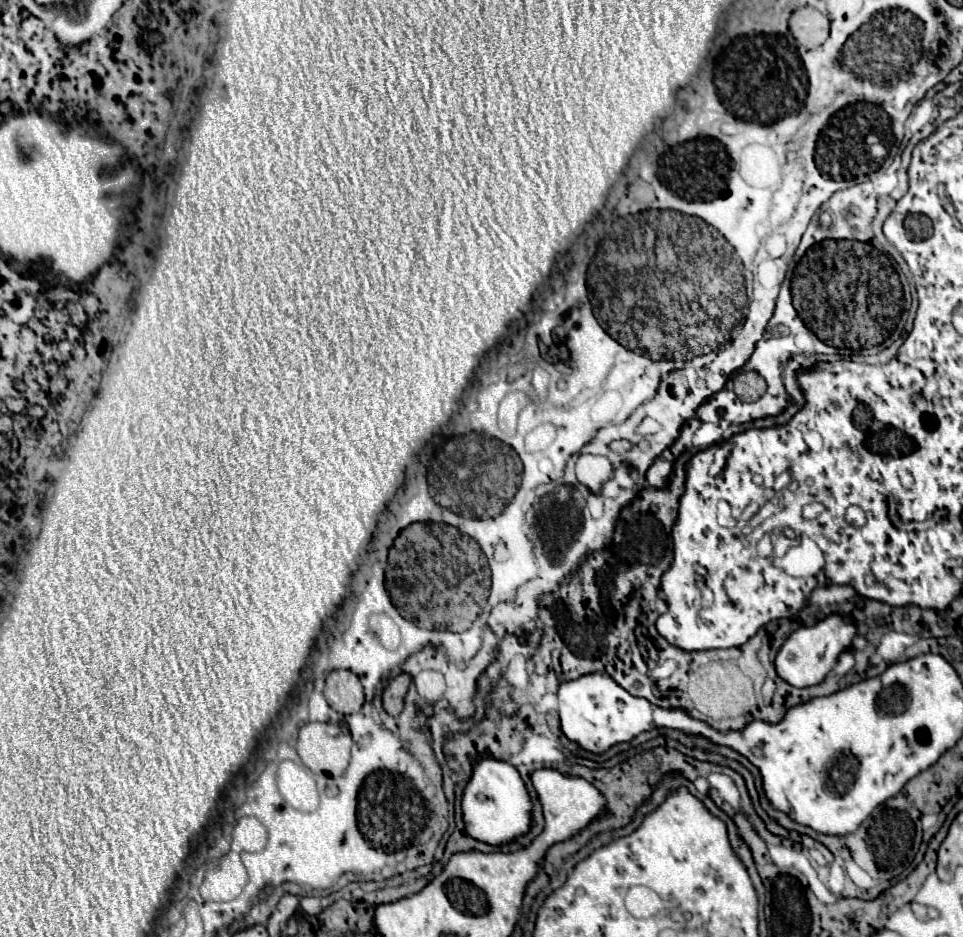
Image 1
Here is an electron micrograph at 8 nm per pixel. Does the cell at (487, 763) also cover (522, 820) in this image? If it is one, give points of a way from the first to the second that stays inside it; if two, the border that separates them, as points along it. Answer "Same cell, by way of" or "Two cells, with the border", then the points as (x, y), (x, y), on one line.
Same cell, by way of (489, 778)

